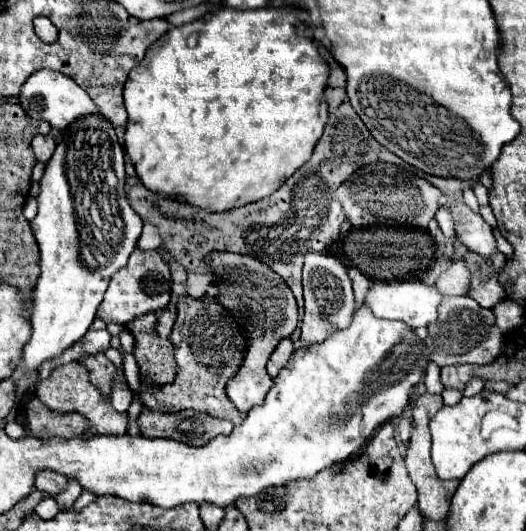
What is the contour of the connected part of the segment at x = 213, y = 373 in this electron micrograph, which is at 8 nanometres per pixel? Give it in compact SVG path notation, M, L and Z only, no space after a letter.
M183 297L177 303L177 321L169 335L175 347L175 359L179 365L177 377L169 385L155 385L141 377L139 401L151 411L183 411L195 409L211 417L227 419L233 425L241 425L243 417L225 393L225 383L237 373L245 355L245 337L241 325L215 301Z

